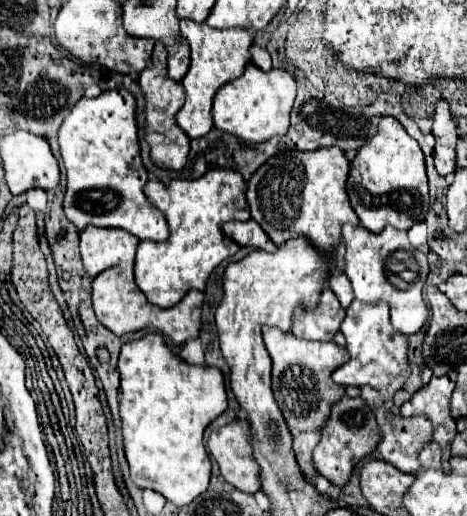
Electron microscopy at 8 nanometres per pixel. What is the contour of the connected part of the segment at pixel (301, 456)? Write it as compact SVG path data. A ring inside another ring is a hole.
M303 432L303 434L295 434L295 442L293 442L293 452L295 458L299 460L301 472L303 476L307 476L309 482L313 482L315 476L319 476L315 464L313 464L313 448L319 442L319 432Z

